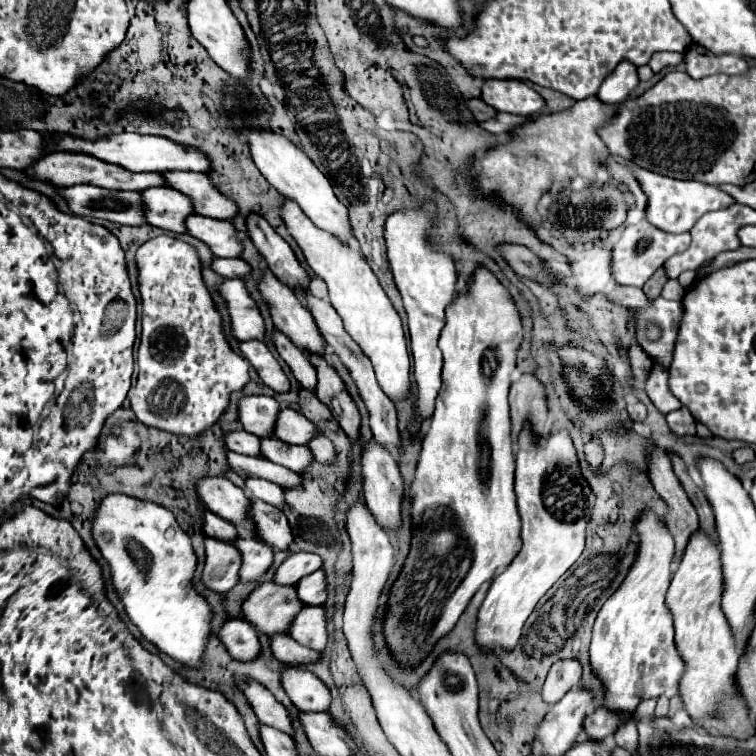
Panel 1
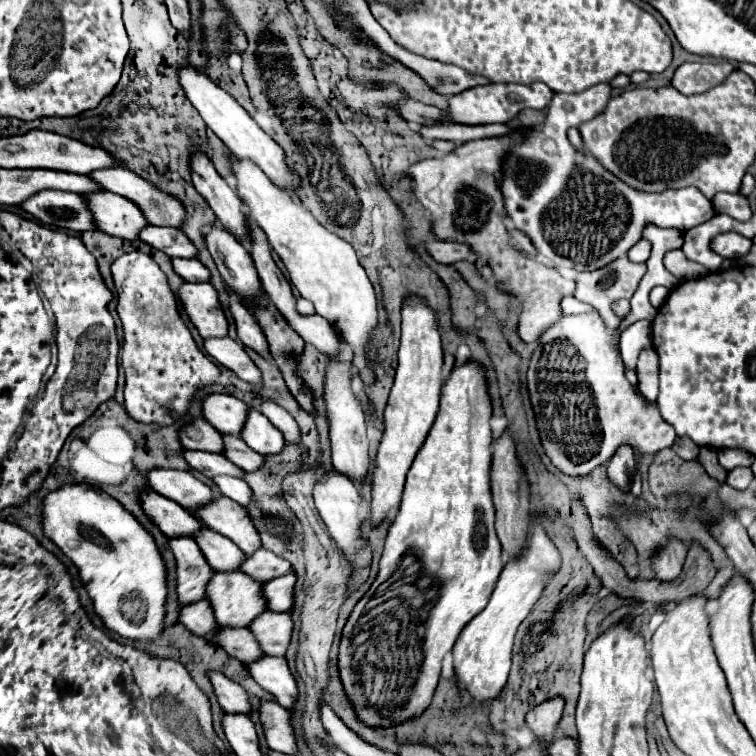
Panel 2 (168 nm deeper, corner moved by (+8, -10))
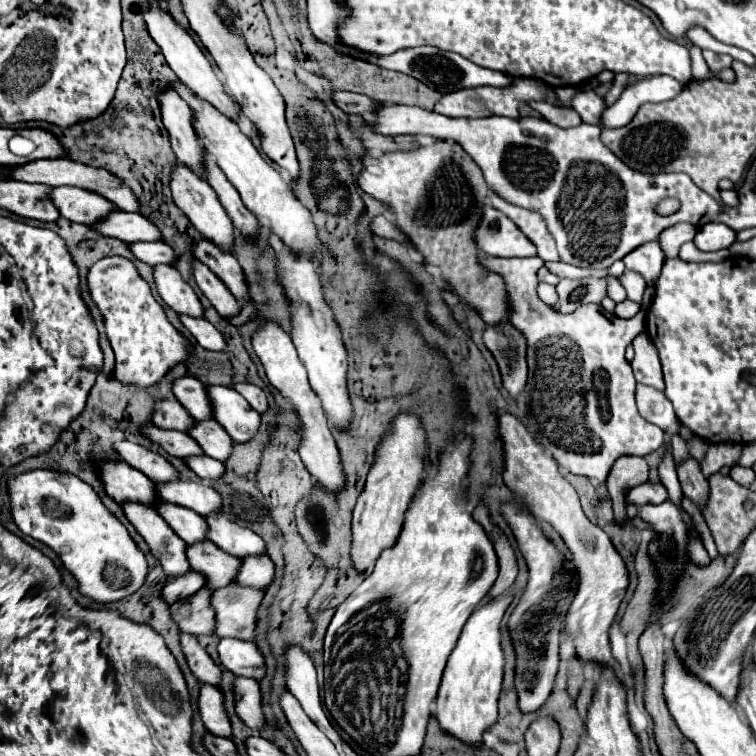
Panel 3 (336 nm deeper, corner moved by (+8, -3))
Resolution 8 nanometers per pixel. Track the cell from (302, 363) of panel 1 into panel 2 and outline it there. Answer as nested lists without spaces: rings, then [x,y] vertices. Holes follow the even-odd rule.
[[[231,298],[227,304],[229,304],[229,312],[233,316],[239,340],[245,346],[253,348],[255,352],[263,354],[265,348],[267,348],[267,340],[265,340],[263,330],[257,324],[257,320],[253,318],[253,314],[247,308],[243,308],[243,304],[239,304],[239,300],[235,300],[235,298]]]

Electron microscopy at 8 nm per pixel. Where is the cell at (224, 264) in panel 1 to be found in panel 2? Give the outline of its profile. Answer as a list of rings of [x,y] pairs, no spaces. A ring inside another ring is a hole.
[[[171,258],[171,266],[187,282],[209,282],[209,270],[195,258]]]

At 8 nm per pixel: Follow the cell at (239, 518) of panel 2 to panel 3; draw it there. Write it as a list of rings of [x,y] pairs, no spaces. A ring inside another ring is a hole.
[[[177,481],[177,483],[159,485],[159,491],[163,491],[163,501],[187,507],[203,517],[221,513],[221,509],[223,509],[221,495],[211,485]]]

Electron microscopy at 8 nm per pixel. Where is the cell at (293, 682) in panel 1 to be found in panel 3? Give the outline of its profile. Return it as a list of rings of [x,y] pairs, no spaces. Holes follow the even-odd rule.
[[[221,639],[219,657],[221,657],[223,667],[235,673],[237,677],[251,677],[251,679],[261,681],[267,673],[265,657],[253,641]]]

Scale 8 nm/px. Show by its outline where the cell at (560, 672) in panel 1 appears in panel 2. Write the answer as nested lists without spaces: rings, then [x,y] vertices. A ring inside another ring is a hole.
[[[555,698],[555,700],[547,700],[543,704],[537,704],[529,714],[527,714],[527,726],[533,730],[535,740],[547,748],[547,744],[551,744],[553,740],[553,732],[555,726],[561,720],[561,712],[563,712],[563,700]]]

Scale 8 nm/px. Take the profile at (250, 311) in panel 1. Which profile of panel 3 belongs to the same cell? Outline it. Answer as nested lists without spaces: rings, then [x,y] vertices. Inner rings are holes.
[[[157,265],[153,267],[155,273],[155,283],[161,299],[173,307],[179,315],[189,315],[189,317],[203,317],[205,309],[193,291],[193,287],[181,277],[181,273],[171,267],[171,265]]]

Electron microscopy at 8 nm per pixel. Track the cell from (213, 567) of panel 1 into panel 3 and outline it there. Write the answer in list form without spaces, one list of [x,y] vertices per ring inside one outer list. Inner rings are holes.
[[[123,505],[123,511],[159,559],[167,577],[179,577],[191,571],[187,561],[187,543],[177,537],[161,515],[151,513],[151,509],[143,509],[143,505]]]

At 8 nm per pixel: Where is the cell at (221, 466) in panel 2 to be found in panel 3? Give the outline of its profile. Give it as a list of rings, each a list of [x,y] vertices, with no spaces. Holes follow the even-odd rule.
[[[147,425],[147,435],[153,437],[155,443],[159,443],[169,455],[175,457],[193,457],[203,455],[203,449],[197,445],[197,441],[181,431],[159,431],[155,425]]]

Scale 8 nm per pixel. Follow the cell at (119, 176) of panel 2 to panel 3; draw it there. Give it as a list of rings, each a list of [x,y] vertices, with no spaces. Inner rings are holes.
[[[43,159],[43,161],[33,161],[33,163],[27,163],[27,165],[17,165],[17,167],[11,167],[11,169],[15,169],[13,179],[17,179],[17,181],[45,183],[45,185],[51,185],[51,187],[59,187],[59,185],[83,187],[83,189],[91,189],[95,193],[103,193],[103,197],[109,197],[109,201],[115,201],[115,205],[119,205],[121,211],[135,211],[135,213],[141,211],[141,201],[137,199],[133,189],[123,179],[119,179],[117,175],[109,173],[103,167],[91,167],[91,165],[85,165],[85,163],[79,163],[79,161],[71,161],[71,159],[51,159],[51,161]]]

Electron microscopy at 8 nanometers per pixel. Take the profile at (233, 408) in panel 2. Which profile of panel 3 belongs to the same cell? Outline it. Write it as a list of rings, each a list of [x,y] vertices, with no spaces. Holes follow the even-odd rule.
[[[193,377],[177,379],[173,385],[173,393],[197,421],[205,421],[213,417],[213,405],[209,399],[207,385],[203,385],[201,381]]]

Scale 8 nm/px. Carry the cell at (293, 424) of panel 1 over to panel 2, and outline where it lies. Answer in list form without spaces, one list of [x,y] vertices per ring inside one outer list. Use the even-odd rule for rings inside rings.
[[[255,408],[247,410],[247,420],[243,424],[243,432],[239,434],[239,438],[253,448],[259,454],[277,454],[279,450],[283,450],[285,440],[281,436],[279,430],[275,430],[275,426],[271,426],[269,420],[265,420]]]

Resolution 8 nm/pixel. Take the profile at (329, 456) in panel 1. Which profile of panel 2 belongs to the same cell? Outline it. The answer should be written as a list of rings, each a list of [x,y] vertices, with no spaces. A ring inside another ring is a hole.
[[[263,402],[259,406],[259,412],[263,416],[267,416],[267,420],[283,434],[283,438],[285,438],[287,444],[299,442],[299,428],[297,428],[293,416],[287,414],[287,410],[283,410],[281,406],[277,406],[275,402]]]

